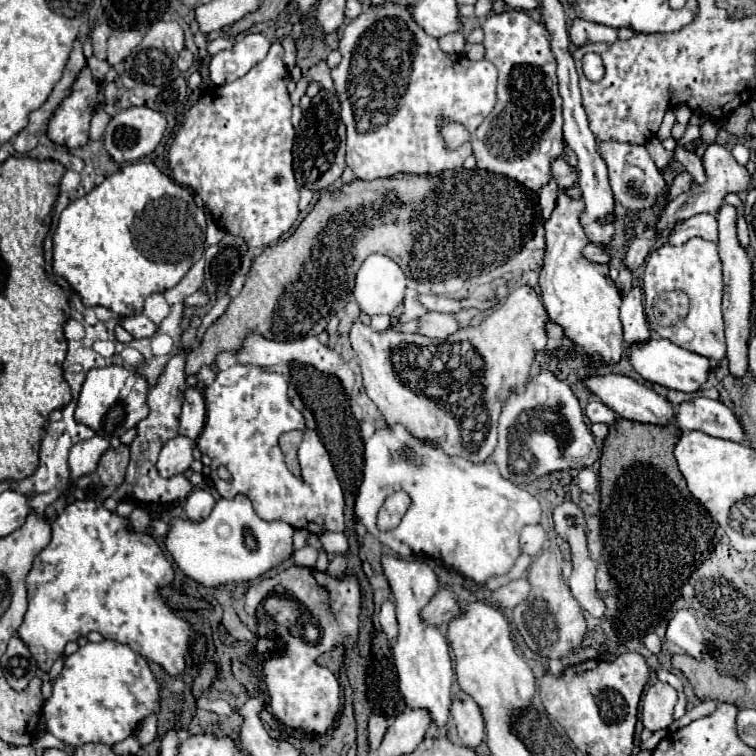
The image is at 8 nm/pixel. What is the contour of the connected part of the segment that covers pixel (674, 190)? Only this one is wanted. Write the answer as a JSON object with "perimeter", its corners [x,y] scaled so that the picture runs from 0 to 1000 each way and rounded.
{"perimeter":[[[903,226],[903,229],[898,229],[898,231],[893,234],[893,239],[890,239],[890,245],[888,245],[888,250],[885,250],[885,258],[888,258],[888,263],[890,263],[890,261],[896,261],[898,255],[903,255],[903,253],[909,253],[909,250],[914,247],[914,242],[917,242],[917,237],[914,237],[914,231],[911,231],[909,226]]]}

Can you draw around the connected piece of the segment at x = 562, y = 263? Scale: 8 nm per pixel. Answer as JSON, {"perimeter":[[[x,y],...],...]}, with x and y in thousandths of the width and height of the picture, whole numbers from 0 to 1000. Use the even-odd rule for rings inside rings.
{"perimeter":[[[745,210],[729,216],[731,234],[739,242],[739,263],[729,290],[721,295],[721,348],[713,364],[716,396],[726,425],[745,435],[745,443],[761,456],[761,464],[776,478],[776,483],[813,483],[827,467],[824,438],[819,430],[819,403],[821,393],[813,374],[806,369],[803,351],[782,348],[769,337],[769,329],[779,321],[771,300],[766,298],[766,282],[771,279],[771,266],[758,266],[747,258],[747,250],[758,247],[763,229]]]}

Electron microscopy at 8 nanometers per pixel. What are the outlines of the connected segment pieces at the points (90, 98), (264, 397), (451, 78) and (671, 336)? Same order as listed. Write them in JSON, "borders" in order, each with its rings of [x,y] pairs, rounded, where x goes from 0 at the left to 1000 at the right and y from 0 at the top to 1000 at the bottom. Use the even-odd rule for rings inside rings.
{"borders":[[[[110,89],[94,115],[94,123],[81,134],[65,160],[65,184],[91,197],[110,194],[118,187],[118,163],[131,139],[128,128],[131,115],[118,89]]],[[[313,480],[290,491],[284,507],[271,517],[271,536],[274,554],[269,573],[261,581],[261,591],[269,602],[279,604],[276,628],[292,657],[329,657],[340,681],[351,689],[377,689],[390,700],[417,694],[425,705],[456,702],[456,663],[438,604],[422,575],[414,567],[406,567],[401,549],[385,536],[374,496]],[[390,567],[401,570],[401,583],[396,589],[398,631],[390,631],[380,620],[377,602],[369,591],[369,578]],[[290,615],[300,618],[306,636],[290,634]]],[[[528,4],[491,7],[472,25],[467,25],[456,36],[456,41],[454,41],[454,49],[448,54],[448,70],[454,73],[454,78],[451,78],[451,83],[443,91],[438,91],[438,102],[443,107],[443,120],[446,120],[448,139],[451,139],[451,160],[459,168],[459,221],[470,229],[472,237],[493,239],[493,237],[520,234],[522,229],[567,229],[567,231],[578,231],[578,229],[586,229],[586,226],[607,224],[612,218],[612,213],[623,205],[623,189],[612,189],[604,197],[594,197],[589,192],[589,187],[586,187],[583,165],[586,165],[586,157],[591,157],[591,160],[615,165],[618,173],[626,176],[639,163],[639,157],[649,149],[649,144],[655,142],[655,134],[657,134],[657,123],[655,123],[655,118],[657,118],[657,91],[655,91],[655,86],[649,86],[644,78],[639,78],[639,81],[623,81],[615,73],[586,70],[581,65],[581,60],[578,60],[578,52],[575,49],[567,49],[560,41],[560,36],[552,33],[552,28],[544,20],[544,12],[536,9],[536,7],[528,7]]],[[[917,313],[898,327],[874,324],[864,329],[853,348],[851,393],[858,433],[872,446],[885,448],[888,454],[935,475],[954,478],[959,472],[959,443],[954,419],[956,364],[946,321]]]]}

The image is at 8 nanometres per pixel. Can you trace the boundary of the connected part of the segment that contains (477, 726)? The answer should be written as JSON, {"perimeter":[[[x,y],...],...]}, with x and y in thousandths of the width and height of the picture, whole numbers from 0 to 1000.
{"perimeter":[[[607,914],[599,922],[599,933],[597,933],[597,948],[602,954],[604,962],[604,972],[610,978],[610,983],[620,991],[631,991],[636,988],[639,978],[642,978],[642,959],[639,959],[639,948],[634,935],[628,933],[628,927],[623,927],[623,922],[618,922],[618,917]]]}

